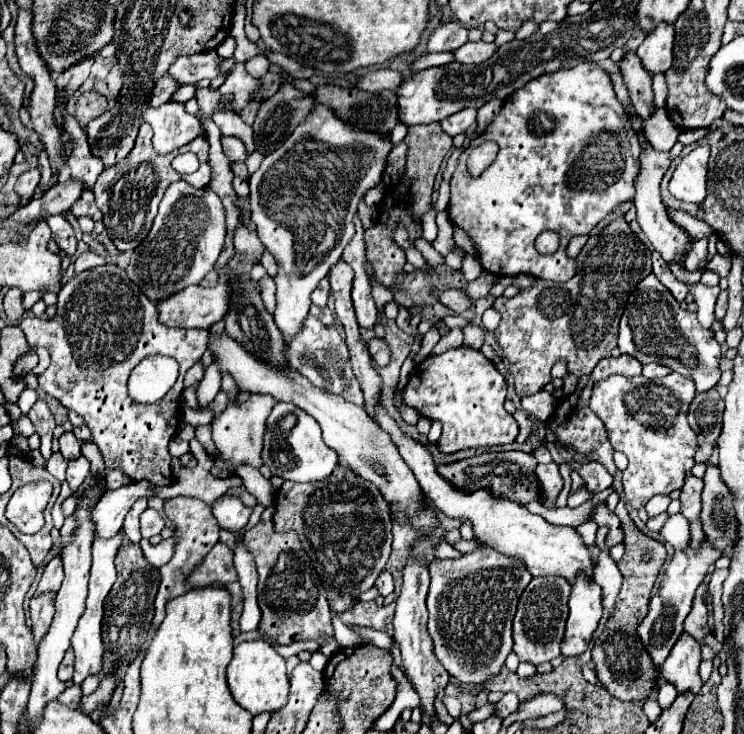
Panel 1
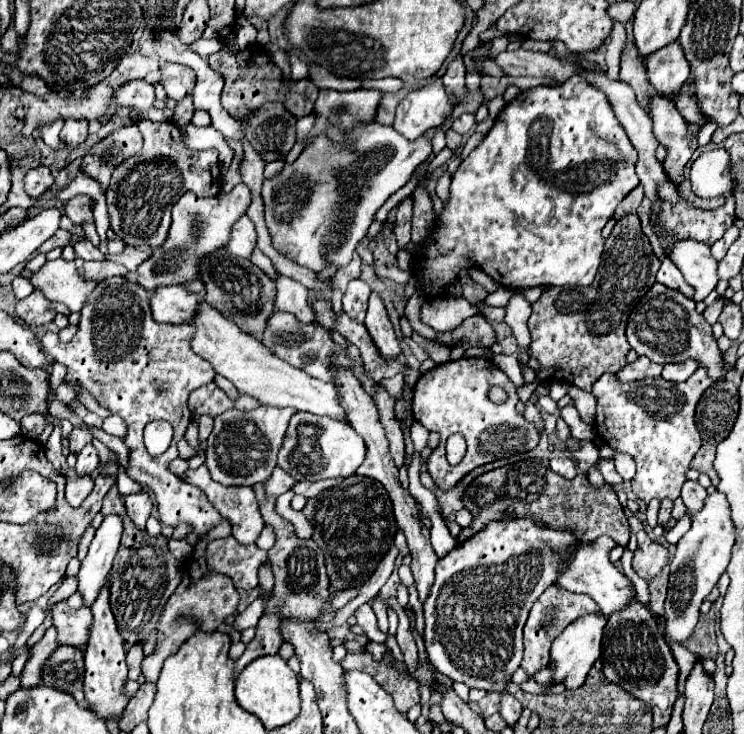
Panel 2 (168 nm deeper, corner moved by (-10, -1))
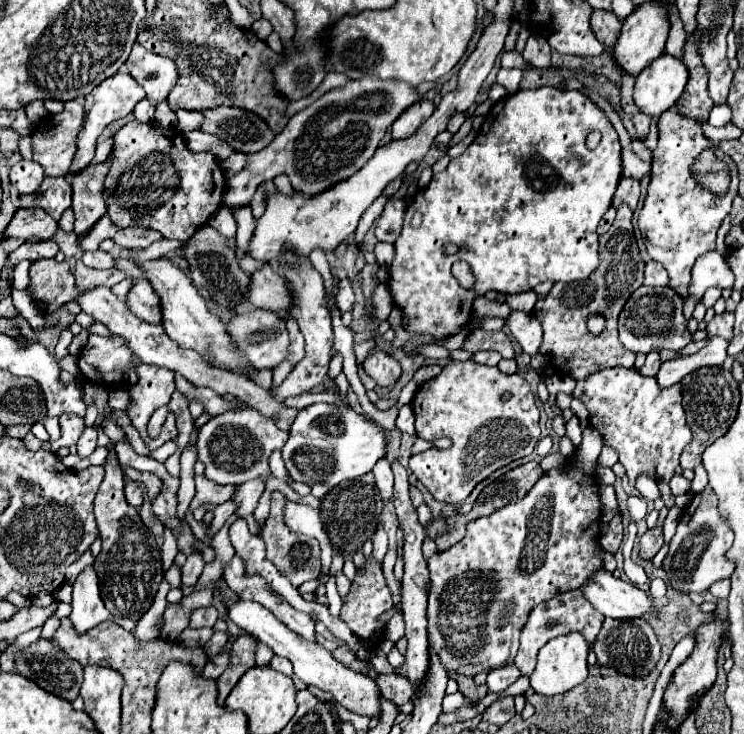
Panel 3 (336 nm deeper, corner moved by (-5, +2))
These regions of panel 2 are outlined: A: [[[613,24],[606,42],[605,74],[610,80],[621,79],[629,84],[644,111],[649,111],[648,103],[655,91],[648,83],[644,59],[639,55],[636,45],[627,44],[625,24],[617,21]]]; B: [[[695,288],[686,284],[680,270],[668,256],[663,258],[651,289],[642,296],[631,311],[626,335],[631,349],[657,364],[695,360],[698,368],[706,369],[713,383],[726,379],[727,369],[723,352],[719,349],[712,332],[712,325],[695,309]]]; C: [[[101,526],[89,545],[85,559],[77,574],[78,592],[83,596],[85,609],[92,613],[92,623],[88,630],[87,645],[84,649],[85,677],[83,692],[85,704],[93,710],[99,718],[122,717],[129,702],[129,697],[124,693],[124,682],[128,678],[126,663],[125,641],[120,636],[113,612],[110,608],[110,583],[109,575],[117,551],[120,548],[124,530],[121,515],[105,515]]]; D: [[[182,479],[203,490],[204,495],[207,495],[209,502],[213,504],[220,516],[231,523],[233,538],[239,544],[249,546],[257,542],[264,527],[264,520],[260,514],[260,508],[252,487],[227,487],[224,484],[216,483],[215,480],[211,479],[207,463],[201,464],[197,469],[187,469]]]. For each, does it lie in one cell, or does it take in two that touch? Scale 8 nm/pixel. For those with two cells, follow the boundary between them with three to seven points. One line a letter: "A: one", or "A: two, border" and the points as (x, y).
A: two, border (627, 44), (619, 56), (618, 76), (620, 78)
B: two, border (655, 281), (659, 281), (693, 299)
C: two, border (108, 575), (98, 589), (94, 602), (87, 608)
D: one

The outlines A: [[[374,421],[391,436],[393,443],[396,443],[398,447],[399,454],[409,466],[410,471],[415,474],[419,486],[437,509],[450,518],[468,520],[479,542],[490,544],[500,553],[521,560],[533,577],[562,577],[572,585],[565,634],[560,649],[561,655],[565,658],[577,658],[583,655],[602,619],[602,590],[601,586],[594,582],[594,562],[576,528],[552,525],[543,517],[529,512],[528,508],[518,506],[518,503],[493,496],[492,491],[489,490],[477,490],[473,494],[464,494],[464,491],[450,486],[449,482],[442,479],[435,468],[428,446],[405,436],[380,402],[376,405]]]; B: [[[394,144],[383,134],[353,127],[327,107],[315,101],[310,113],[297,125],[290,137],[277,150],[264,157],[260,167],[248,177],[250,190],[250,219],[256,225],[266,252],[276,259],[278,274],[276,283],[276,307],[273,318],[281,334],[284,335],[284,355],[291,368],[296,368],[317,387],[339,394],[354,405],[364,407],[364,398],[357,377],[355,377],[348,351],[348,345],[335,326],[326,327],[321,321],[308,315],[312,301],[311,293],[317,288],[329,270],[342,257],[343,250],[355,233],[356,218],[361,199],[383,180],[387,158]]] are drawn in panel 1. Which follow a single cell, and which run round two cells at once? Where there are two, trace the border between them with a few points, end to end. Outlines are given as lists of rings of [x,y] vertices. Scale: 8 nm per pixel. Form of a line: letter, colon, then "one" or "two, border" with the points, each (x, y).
A: two, border (593, 580), (581, 573), (572, 586)
B: two, border (308, 315), (302, 321), (301, 328), (295, 334), (284, 338)

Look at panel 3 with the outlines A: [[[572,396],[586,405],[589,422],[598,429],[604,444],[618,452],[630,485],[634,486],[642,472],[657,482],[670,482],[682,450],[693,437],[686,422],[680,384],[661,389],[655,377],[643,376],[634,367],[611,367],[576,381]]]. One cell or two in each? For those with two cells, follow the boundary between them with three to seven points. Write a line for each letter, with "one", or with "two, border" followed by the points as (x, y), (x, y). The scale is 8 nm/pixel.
A: one

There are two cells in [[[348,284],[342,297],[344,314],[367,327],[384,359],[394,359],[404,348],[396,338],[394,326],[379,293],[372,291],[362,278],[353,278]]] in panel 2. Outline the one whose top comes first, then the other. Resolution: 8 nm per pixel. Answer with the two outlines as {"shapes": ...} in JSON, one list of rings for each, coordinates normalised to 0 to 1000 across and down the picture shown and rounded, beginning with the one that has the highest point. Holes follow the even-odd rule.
{"shapes":[[[[474,379],[468,387],[460,405],[462,428],[481,441],[489,441],[500,392],[487,379]]],[[[499,396],[489,444],[493,446],[496,456],[504,466],[504,473],[509,475],[516,489],[530,489],[543,478],[532,460],[530,444],[524,439],[519,417],[508,398]]]]}

